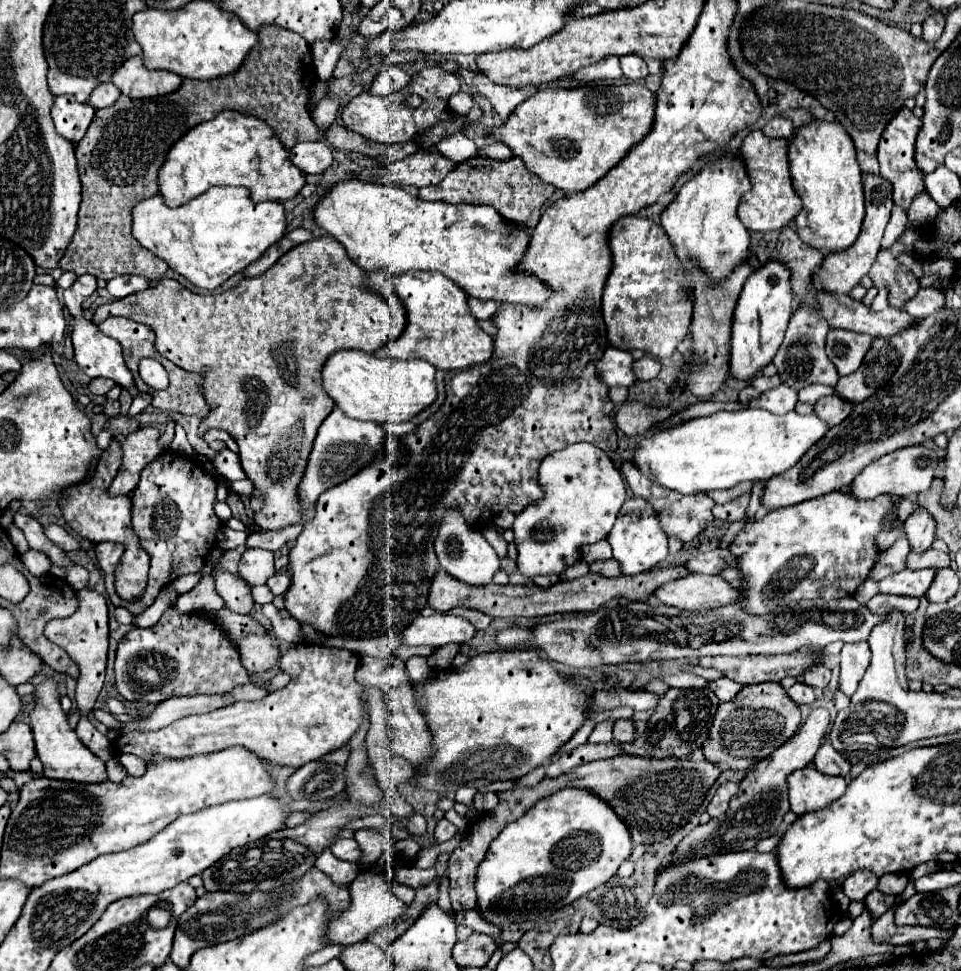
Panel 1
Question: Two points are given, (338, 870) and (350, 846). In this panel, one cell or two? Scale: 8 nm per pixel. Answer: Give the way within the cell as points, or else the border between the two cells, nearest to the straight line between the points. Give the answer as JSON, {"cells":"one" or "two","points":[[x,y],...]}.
{"cells":"two","points":[[330,846],[331,852],[335,855],[335,858],[341,859],[342,861],[349,861],[352,863],[359,864]]}

